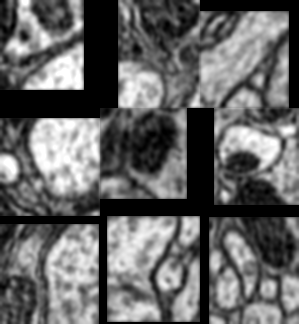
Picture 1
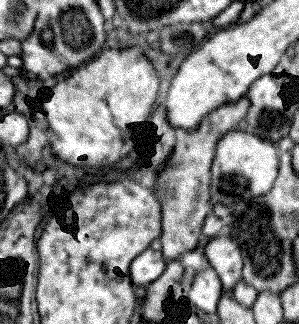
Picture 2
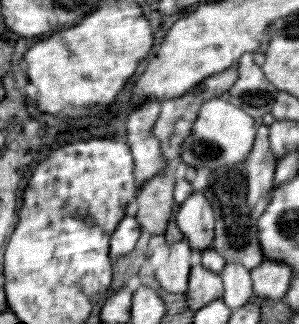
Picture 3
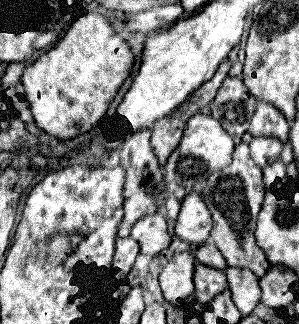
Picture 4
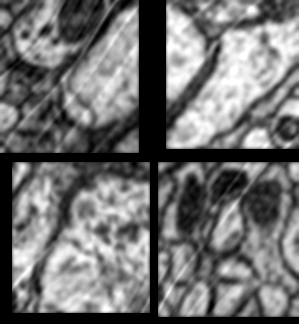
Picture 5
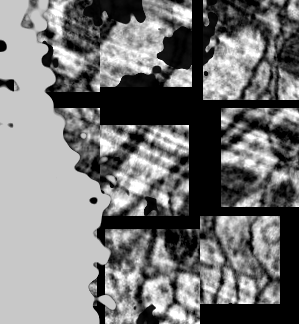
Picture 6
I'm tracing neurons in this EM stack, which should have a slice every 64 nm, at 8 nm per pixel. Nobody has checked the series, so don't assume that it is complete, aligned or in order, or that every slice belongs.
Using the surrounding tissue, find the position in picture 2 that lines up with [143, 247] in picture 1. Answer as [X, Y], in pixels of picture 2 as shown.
[126, 238]

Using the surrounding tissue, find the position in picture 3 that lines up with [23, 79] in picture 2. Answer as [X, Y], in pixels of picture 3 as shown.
[5, 33]

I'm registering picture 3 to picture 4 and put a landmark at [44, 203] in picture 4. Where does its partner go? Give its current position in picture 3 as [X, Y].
[48, 185]

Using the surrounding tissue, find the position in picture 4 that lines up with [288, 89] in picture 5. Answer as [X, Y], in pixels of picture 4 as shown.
[222, 78]

